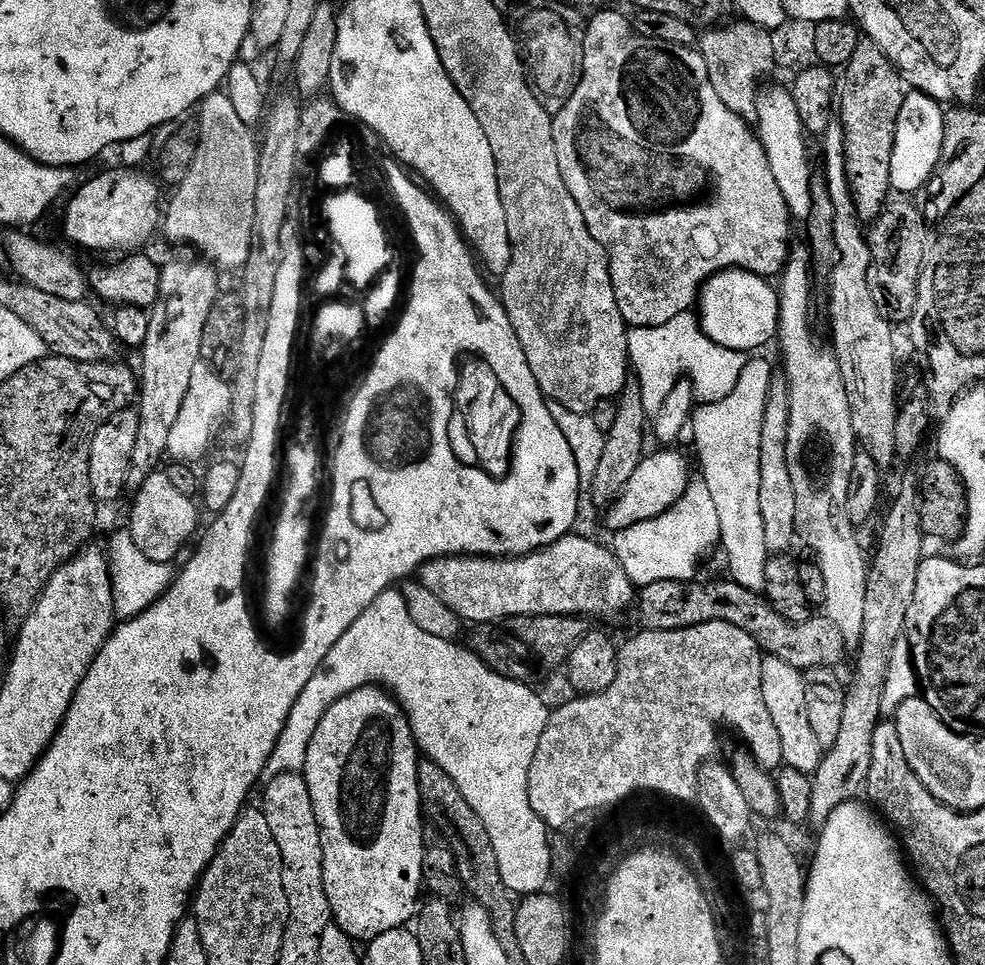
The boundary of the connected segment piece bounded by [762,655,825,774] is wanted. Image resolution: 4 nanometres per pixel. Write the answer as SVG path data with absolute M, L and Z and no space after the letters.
M765 655L762 662L762 699L766 701L766 710L770 710L770 719L782 737L782 754L784 764L794 770L813 773L818 770L825 750L818 744L817 735L810 727L809 715L806 712L805 673L799 668L790 666L778 658Z

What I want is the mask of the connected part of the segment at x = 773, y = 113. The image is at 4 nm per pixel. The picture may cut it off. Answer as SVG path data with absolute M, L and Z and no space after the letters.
M787 87L768 88L761 91L756 103L754 131L760 137L760 144L766 150L766 158L770 162L770 171L774 173L774 182L778 182L778 190L782 190L782 198L786 198L786 206L790 210L793 221L807 222L812 217L812 160L808 157L808 144L804 141L806 129L798 108L794 106L794 98Z

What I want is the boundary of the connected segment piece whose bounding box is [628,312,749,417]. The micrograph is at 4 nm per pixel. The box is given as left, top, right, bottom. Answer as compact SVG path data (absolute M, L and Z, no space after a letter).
M692 312L678 314L678 318L670 318L662 326L653 328L632 328L628 333L628 358L631 371L634 377L641 384L643 405L649 417L656 416L658 410L662 410L662 402L666 402L666 397L670 395L670 390L679 380L687 379L692 382L692 389L696 392L696 399L700 404L710 402L722 402L726 394L734 390L734 385L738 382L738 377L742 375L742 370L746 370L749 357L738 350L730 350L726 346L718 346L711 338L700 329L700 321Z

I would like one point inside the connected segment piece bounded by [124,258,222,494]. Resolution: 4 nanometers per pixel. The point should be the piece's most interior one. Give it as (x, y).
(188, 288)

